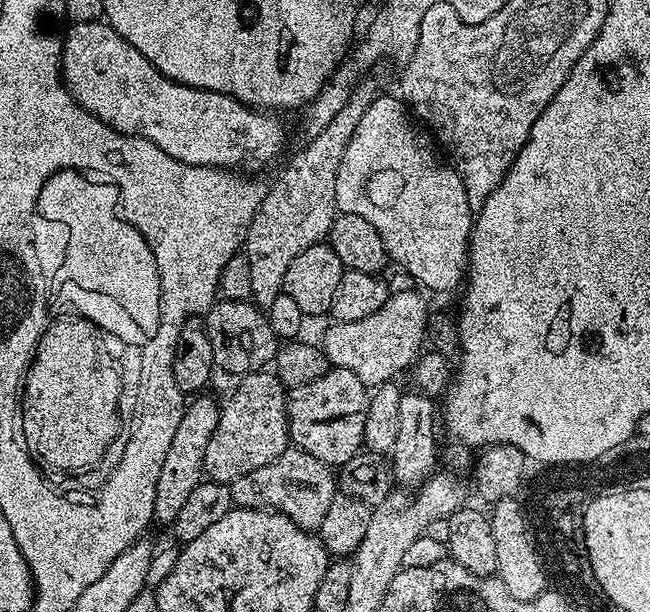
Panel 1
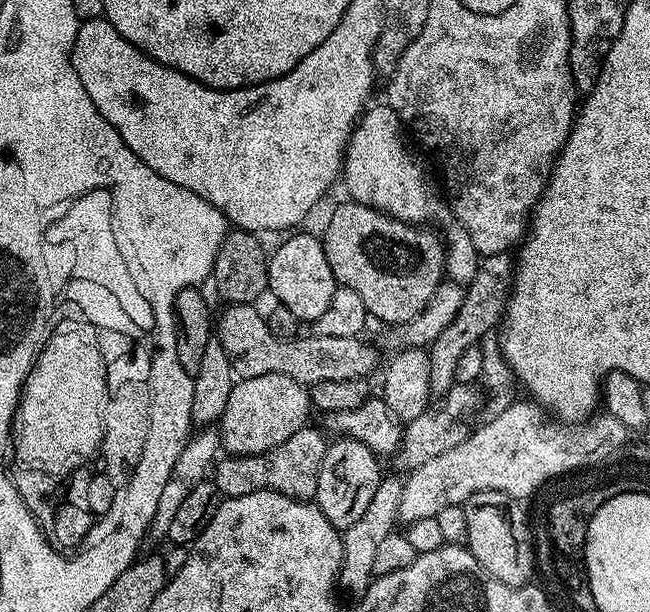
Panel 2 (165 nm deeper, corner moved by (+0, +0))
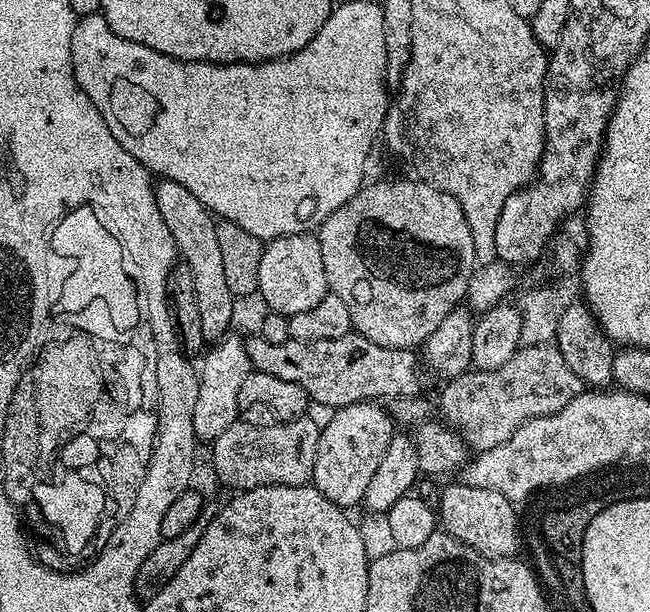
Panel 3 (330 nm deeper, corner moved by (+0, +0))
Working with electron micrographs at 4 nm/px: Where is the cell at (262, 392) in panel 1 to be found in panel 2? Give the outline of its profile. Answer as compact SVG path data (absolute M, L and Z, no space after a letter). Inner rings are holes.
M258 374L258 378L237 379L236 385L230 390L230 402L226 402L226 410L218 421L223 451L229 456L249 456L274 450L274 446L282 446L286 438L294 438L298 429L309 423L308 411L312 412L313 408L309 389L294 378L286 378L286 374Z

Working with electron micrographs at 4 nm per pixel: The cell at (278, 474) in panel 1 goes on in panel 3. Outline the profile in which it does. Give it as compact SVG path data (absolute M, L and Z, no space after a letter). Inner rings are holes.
M305 414L296 420L251 424L238 418L216 440L211 441L212 468L216 476L236 492L254 490L258 486L298 486L311 481L314 458L318 458L321 425Z

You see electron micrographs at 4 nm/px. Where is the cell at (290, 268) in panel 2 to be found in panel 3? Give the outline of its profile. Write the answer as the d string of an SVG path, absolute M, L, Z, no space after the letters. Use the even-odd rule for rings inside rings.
M303 232L265 243L262 263L258 266L258 296L264 299L267 311L293 316L322 302L328 292L319 235Z

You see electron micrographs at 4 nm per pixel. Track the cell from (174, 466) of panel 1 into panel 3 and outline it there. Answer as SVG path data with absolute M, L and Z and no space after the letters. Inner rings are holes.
M161 179L154 188L158 214L162 214L162 222L166 222L166 230L170 230L170 238L174 238L179 259L190 266L190 275L194 277L194 295L198 301L198 315L202 317L202 338L206 342L215 342L229 335L232 319L236 316L237 297L230 294L230 286L226 282L226 266L222 262L222 250L218 246L217 221L186 186L178 186L178 182Z

